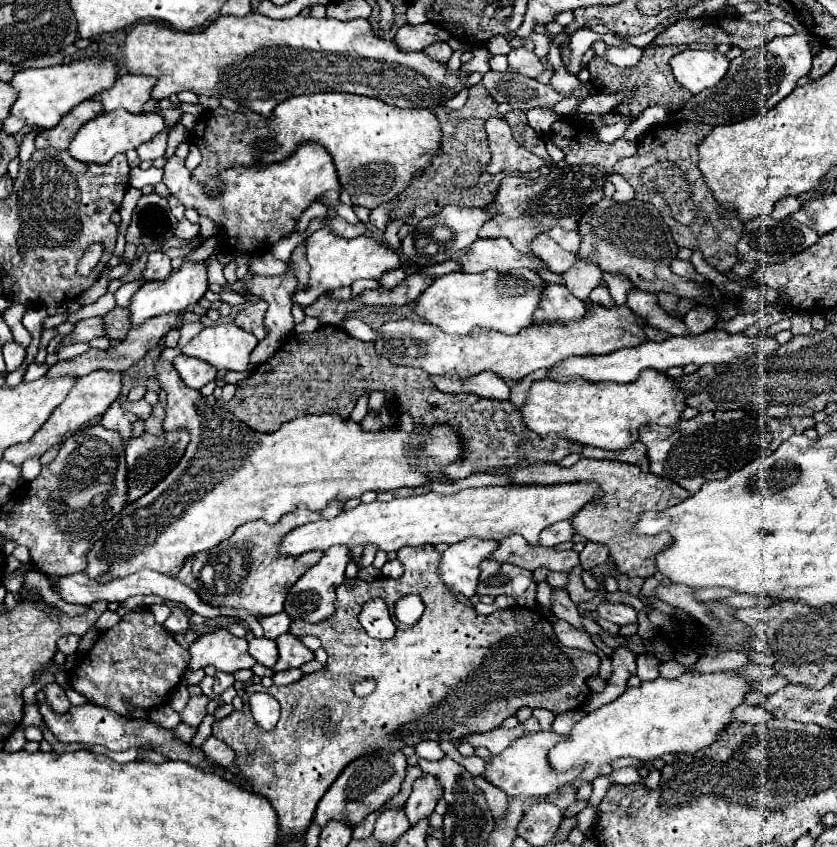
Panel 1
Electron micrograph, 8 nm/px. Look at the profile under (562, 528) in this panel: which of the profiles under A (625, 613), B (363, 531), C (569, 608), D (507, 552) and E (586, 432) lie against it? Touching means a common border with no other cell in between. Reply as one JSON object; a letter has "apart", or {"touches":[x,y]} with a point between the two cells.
{"A":"apart","B":{"touches":[549,525]},"C":"apart","D":{"touches":[546,546]},"E":"apart"}

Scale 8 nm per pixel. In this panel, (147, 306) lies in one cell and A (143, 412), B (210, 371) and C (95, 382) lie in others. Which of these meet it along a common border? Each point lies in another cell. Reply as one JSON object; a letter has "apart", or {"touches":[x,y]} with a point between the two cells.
{"A":"apart","B":"apart","C":"apart"}

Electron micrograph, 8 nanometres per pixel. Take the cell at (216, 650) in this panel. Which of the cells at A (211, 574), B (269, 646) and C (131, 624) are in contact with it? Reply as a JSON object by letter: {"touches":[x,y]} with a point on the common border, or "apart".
{"A":"apart","B":{"touches":[250,654]},"C":{"touches":[189,659]}}

